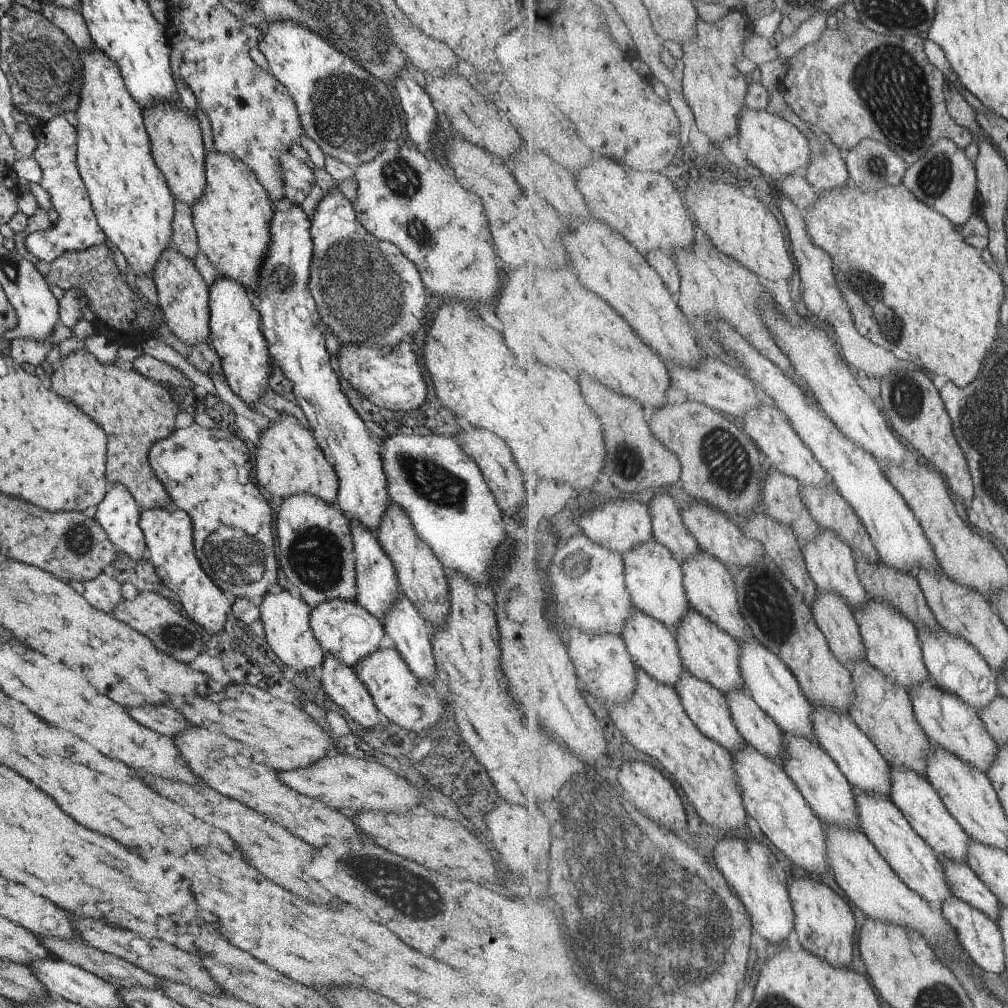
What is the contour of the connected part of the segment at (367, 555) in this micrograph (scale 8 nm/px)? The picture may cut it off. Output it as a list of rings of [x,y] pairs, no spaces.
[[[356,518],[355,521],[350,522],[350,531],[356,572],[356,598],[354,602],[378,618],[378,622],[382,624],[382,616],[388,613],[388,608],[394,603],[396,594],[399,593],[393,565],[380,547],[374,531],[366,529]]]

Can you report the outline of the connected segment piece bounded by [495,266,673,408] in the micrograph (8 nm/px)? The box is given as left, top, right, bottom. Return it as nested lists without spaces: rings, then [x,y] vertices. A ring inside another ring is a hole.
[[[519,266],[509,270],[501,280],[495,316],[501,322],[507,348],[515,354],[527,352],[527,356],[535,356],[537,352],[541,360],[545,358],[547,364],[557,366],[559,344],[559,364],[563,368],[589,372],[605,386],[609,384],[609,388],[643,404],[651,404],[655,408],[665,404],[665,392],[673,384],[661,356],[613,306],[595,292],[589,292],[569,270],[541,270],[537,266]]]

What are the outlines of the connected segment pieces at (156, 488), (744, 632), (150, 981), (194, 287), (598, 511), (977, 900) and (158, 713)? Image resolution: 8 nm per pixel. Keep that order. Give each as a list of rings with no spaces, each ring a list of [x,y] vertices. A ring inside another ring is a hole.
[[[78,349],[54,365],[50,382],[54,393],[75,404],[106,434],[106,480],[125,486],[141,510],[151,507],[169,509],[172,504],[169,495],[153,474],[148,461],[152,442],[169,436],[176,428],[174,418],[178,413],[177,404],[167,389],[133,368],[121,370],[115,362],[101,364],[89,351]]]
[[[701,550],[696,557],[691,557],[682,563],[684,568],[685,588],[688,592],[690,606],[703,613],[707,618],[716,622],[729,634],[741,642],[750,638],[751,630],[746,624],[744,614],[740,609],[740,598],[738,597],[738,586],[734,580],[734,571],[729,566],[711,556],[707,551]]]
[[[49,937],[48,939],[40,938],[40,940],[41,944],[48,950],[50,956],[89,971],[114,987],[118,987],[119,989],[130,989],[131,987],[159,989],[161,978],[138,969],[136,966],[129,964],[126,960],[120,959],[115,955],[103,953],[92,946],[86,945],[81,939],[71,941],[69,939]]]
[[[165,247],[152,270],[158,308],[162,311],[166,330],[188,345],[200,343],[208,338],[208,288],[193,266],[191,259],[173,248]]]
[[[630,496],[628,499],[609,499],[608,502],[601,502],[595,506],[597,508],[587,512],[579,522],[581,533],[595,542],[609,547],[611,550],[619,551],[623,555],[628,553],[628,550],[643,545],[645,541],[653,540],[653,519],[649,514],[649,505],[646,500]]]
[[[941,860],[952,894],[985,912],[994,921],[1000,917],[1002,906],[996,894],[979,878],[967,861]]]
[[[145,704],[145,706],[126,708],[126,710],[128,715],[140,725],[160,735],[173,738],[186,732],[190,724],[181,713],[169,707],[167,705],[155,706],[151,704],[149,706],[149,704]]]

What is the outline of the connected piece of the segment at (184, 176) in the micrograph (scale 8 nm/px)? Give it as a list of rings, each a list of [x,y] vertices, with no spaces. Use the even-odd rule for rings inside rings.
[[[177,100],[175,103],[155,103],[143,109],[142,121],[150,142],[151,156],[157,168],[163,173],[171,196],[178,201],[183,201],[186,205],[194,205],[200,199],[204,189],[204,150],[197,117],[187,114]]]

